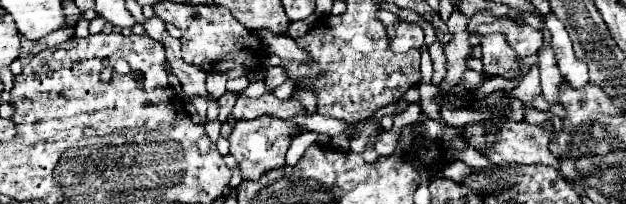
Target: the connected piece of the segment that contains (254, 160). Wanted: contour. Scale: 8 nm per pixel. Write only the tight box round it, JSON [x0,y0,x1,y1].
[228,114,304,182]

